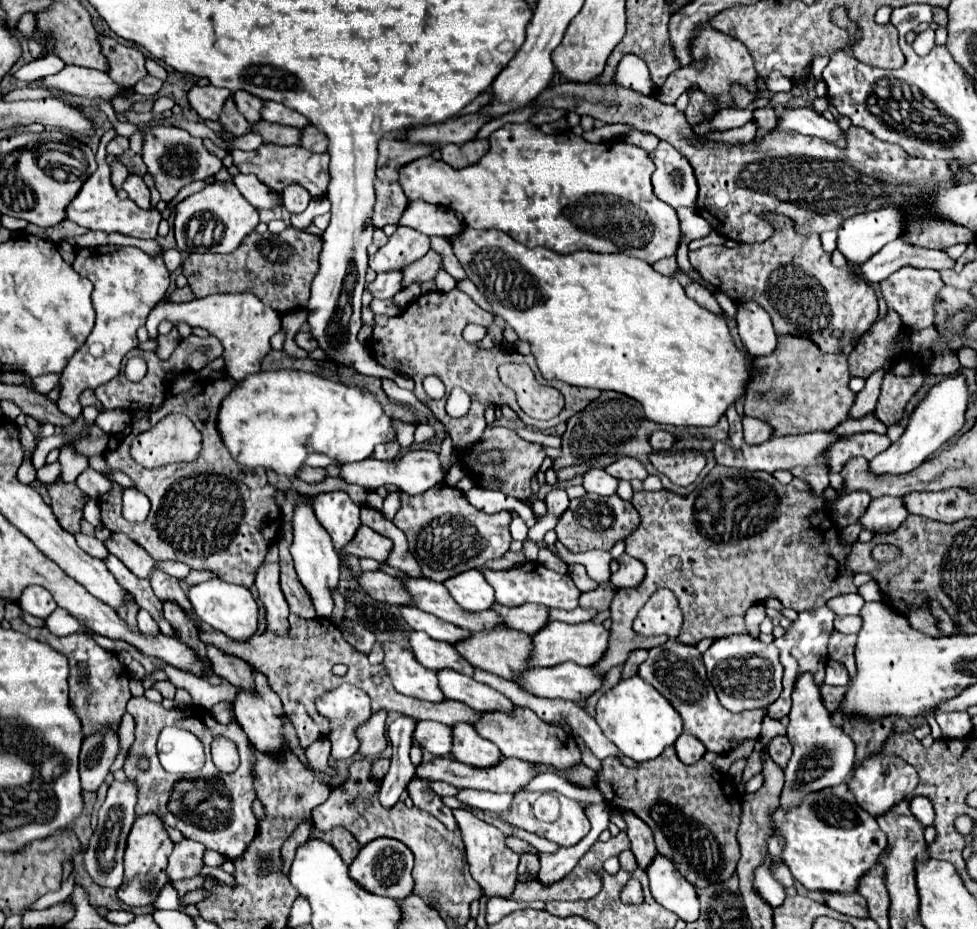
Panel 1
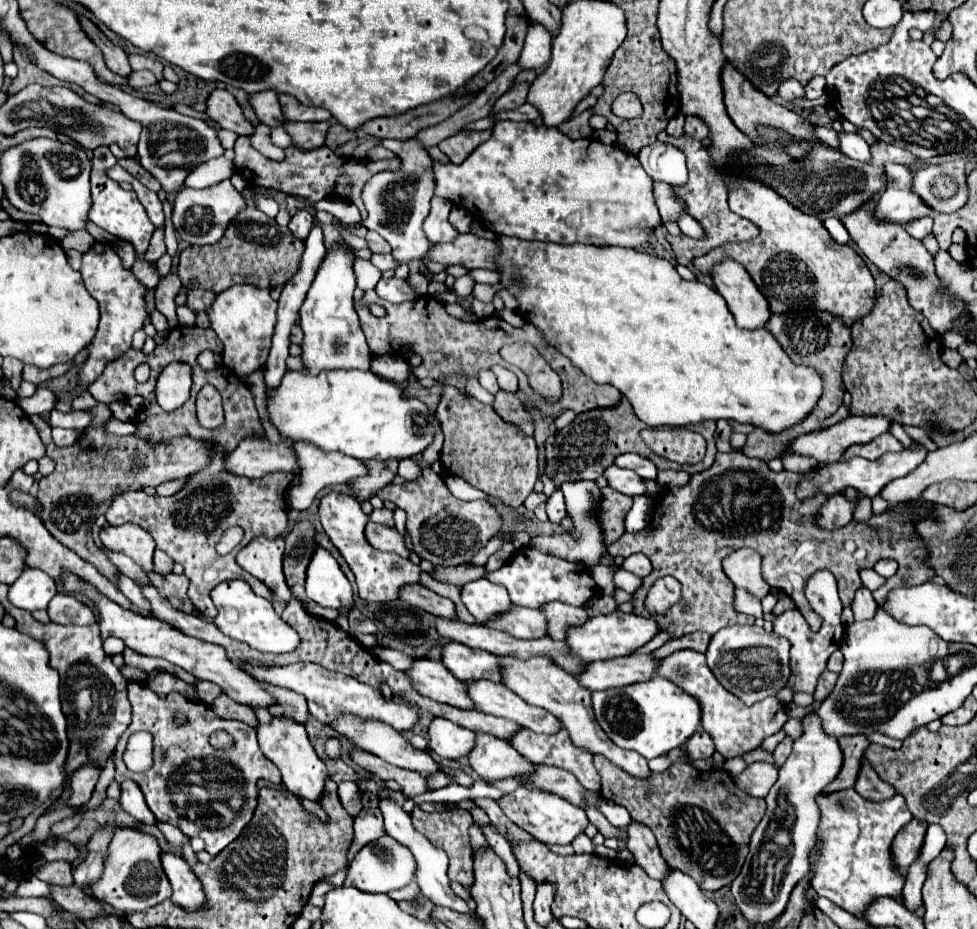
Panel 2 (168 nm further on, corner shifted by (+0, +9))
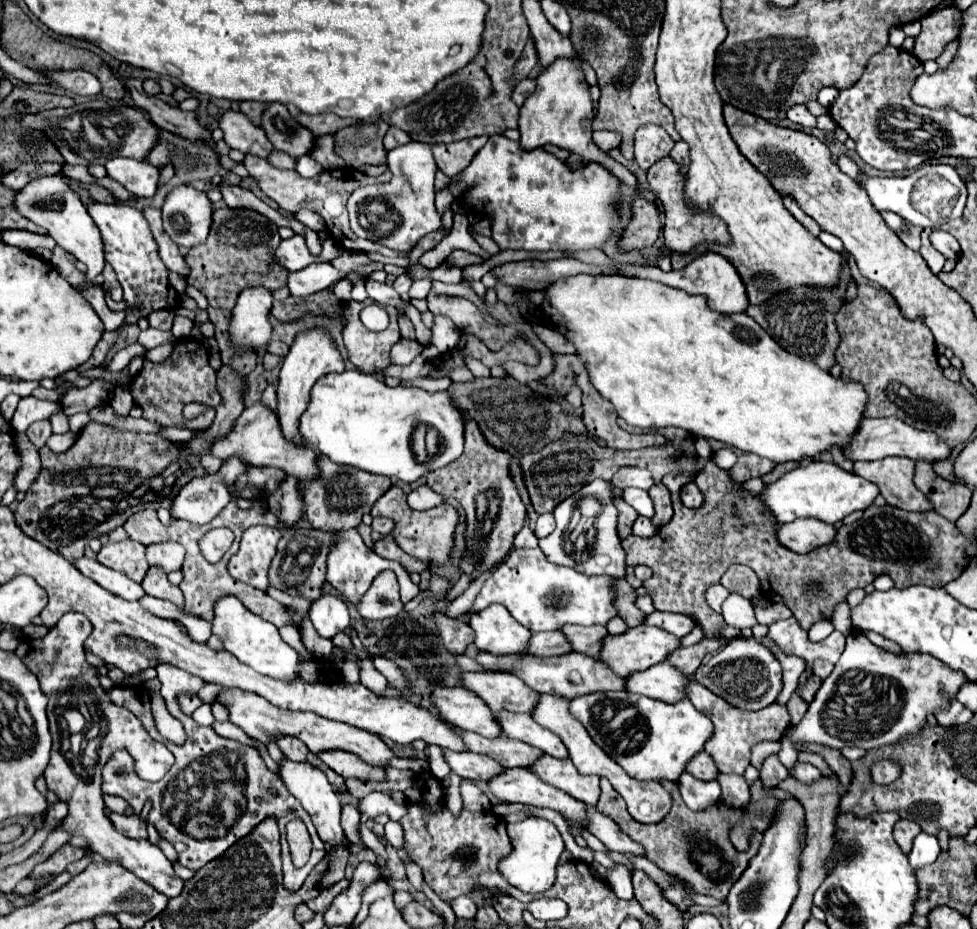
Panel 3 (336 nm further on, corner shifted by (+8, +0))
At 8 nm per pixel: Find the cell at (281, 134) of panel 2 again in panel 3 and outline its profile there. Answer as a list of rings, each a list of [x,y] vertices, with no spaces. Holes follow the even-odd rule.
[[[302,156],[296,159],[296,171],[305,178],[311,178],[319,174],[324,168],[310,156]]]

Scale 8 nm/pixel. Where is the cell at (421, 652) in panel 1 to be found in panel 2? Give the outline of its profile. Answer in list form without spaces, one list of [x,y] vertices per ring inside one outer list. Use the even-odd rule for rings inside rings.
[[[449,641],[441,647],[441,663],[461,681],[501,681],[497,657],[489,651],[471,649],[467,645]]]

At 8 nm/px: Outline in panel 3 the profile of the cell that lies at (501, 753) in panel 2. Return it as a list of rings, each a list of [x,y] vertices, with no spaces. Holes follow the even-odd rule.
[[[507,768],[501,776],[497,776],[495,780],[489,782],[489,790],[493,792],[493,796],[505,800],[505,802],[519,802],[519,804],[527,804],[527,806],[537,806],[537,808],[551,808],[555,812],[561,812],[567,818],[569,826],[579,826],[587,830],[587,810],[585,804],[571,798],[569,794],[565,794],[563,790],[557,790],[549,784],[545,784],[535,772],[525,770],[525,768]]]

